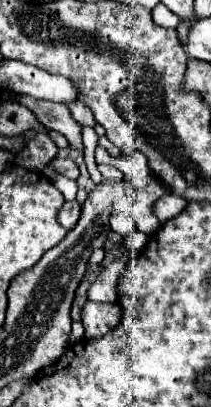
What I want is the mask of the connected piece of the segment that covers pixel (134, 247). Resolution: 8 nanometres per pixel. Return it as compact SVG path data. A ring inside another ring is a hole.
M134 231L132 233L127 234L124 237L124 246L127 250L132 250L134 253L138 253L138 251L142 251L148 241L148 235L144 235L142 231Z

